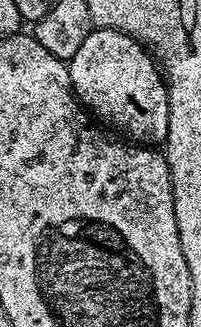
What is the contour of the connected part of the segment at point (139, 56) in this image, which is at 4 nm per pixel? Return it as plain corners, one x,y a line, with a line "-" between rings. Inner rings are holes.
95,29
88,37
84,37
80,49
76,49
76,57
68,60
68,66
74,94
78,96
79,103
86,108
87,112
93,113
103,124
111,123
115,127
113,130
119,136
135,144
165,144
168,137
168,93
166,92
168,83
159,64
143,44
123,31

